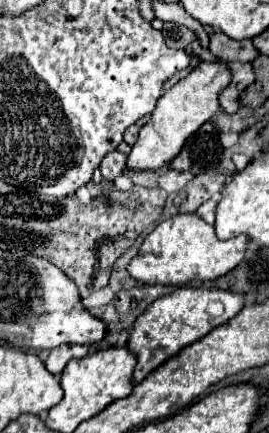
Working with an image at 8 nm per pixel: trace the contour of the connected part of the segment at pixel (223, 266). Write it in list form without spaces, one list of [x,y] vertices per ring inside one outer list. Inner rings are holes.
[[[179,213],[159,223],[143,241],[139,253],[129,263],[129,275],[143,283],[161,285],[187,285],[193,279],[209,281],[229,273],[243,261],[247,249],[247,235],[237,235],[227,241],[219,241],[213,225],[205,223],[195,213]]]

